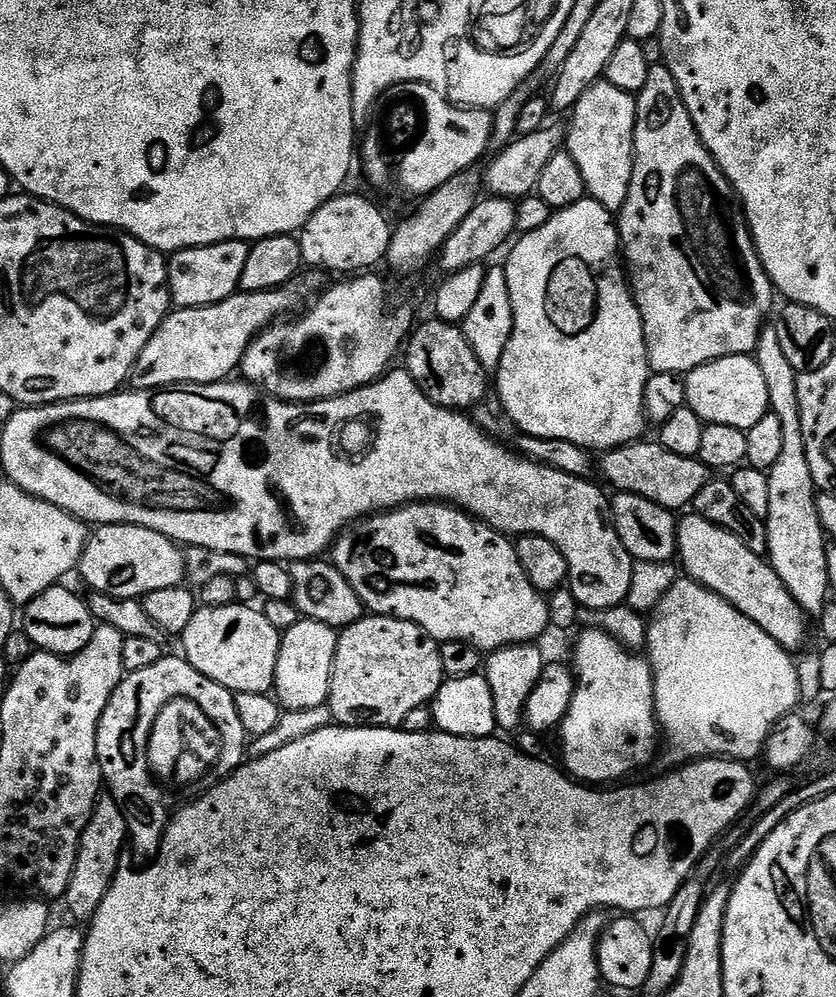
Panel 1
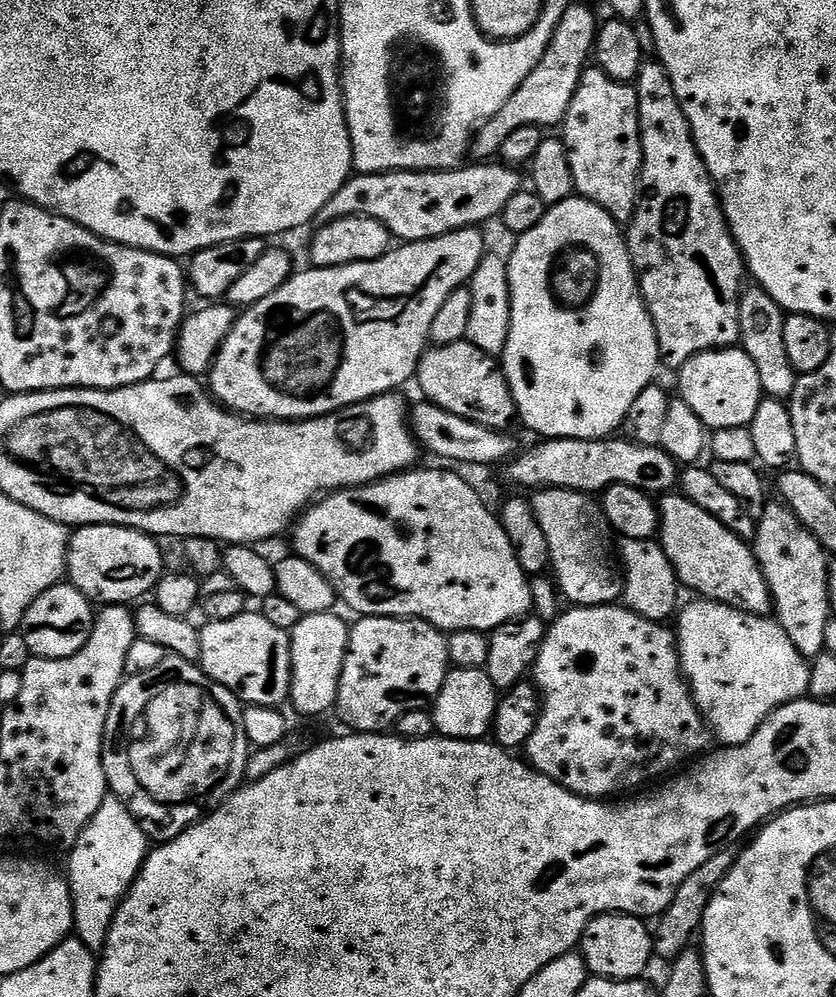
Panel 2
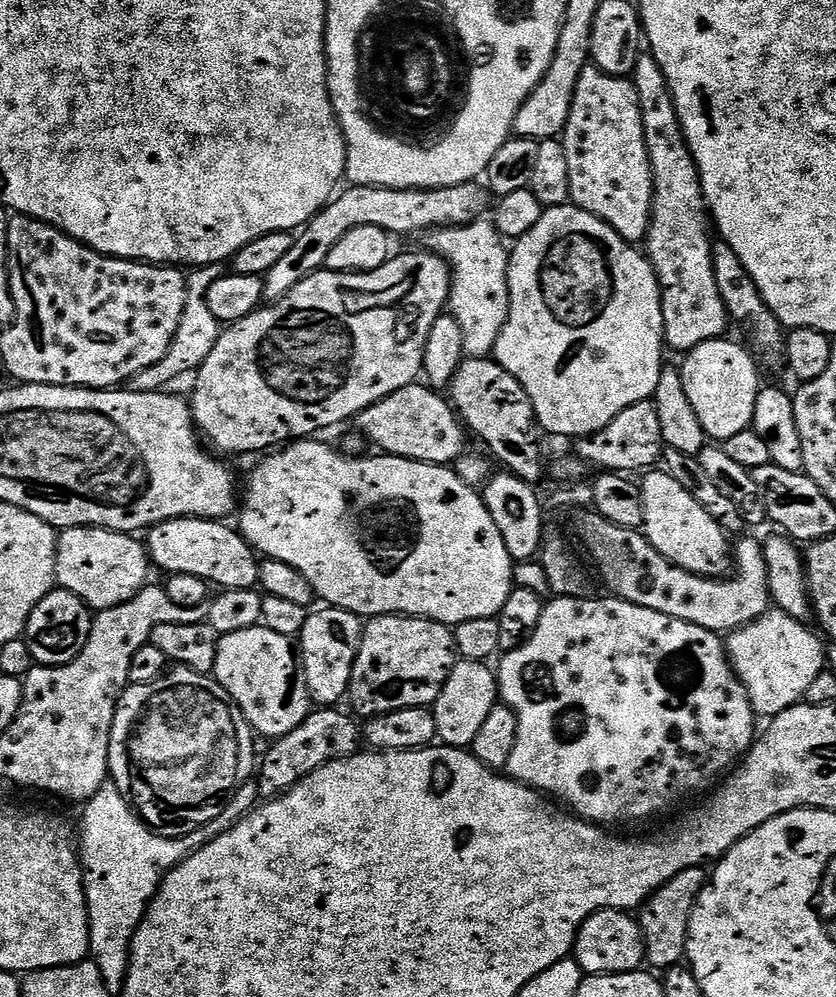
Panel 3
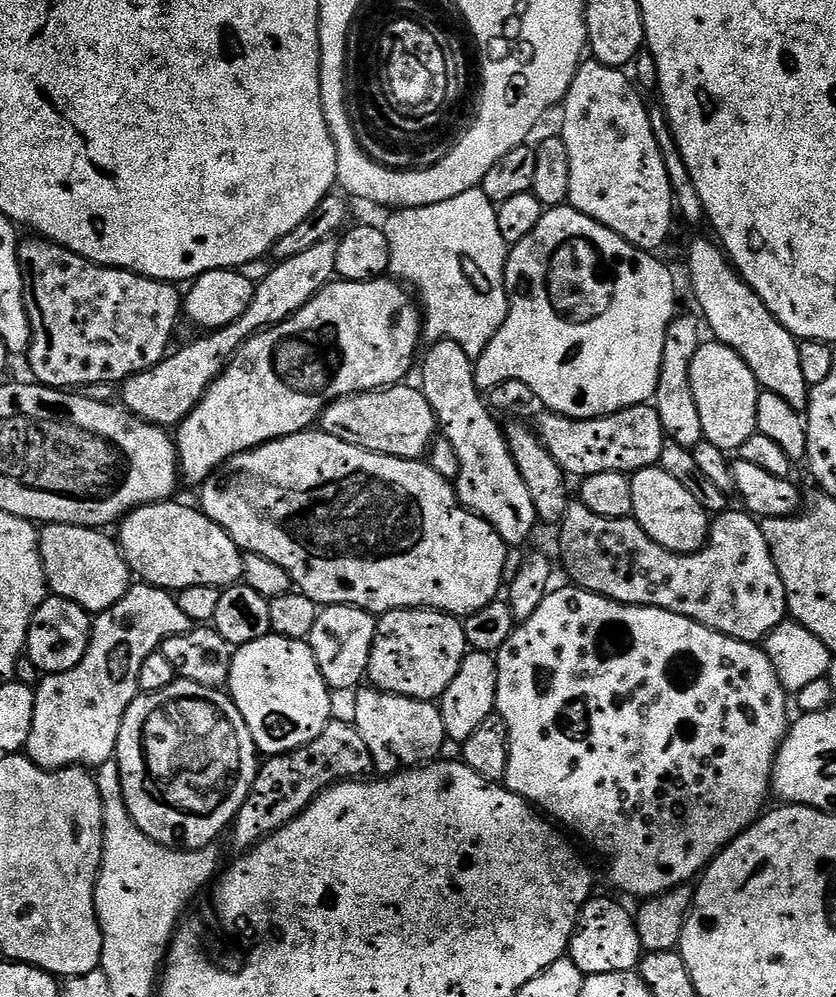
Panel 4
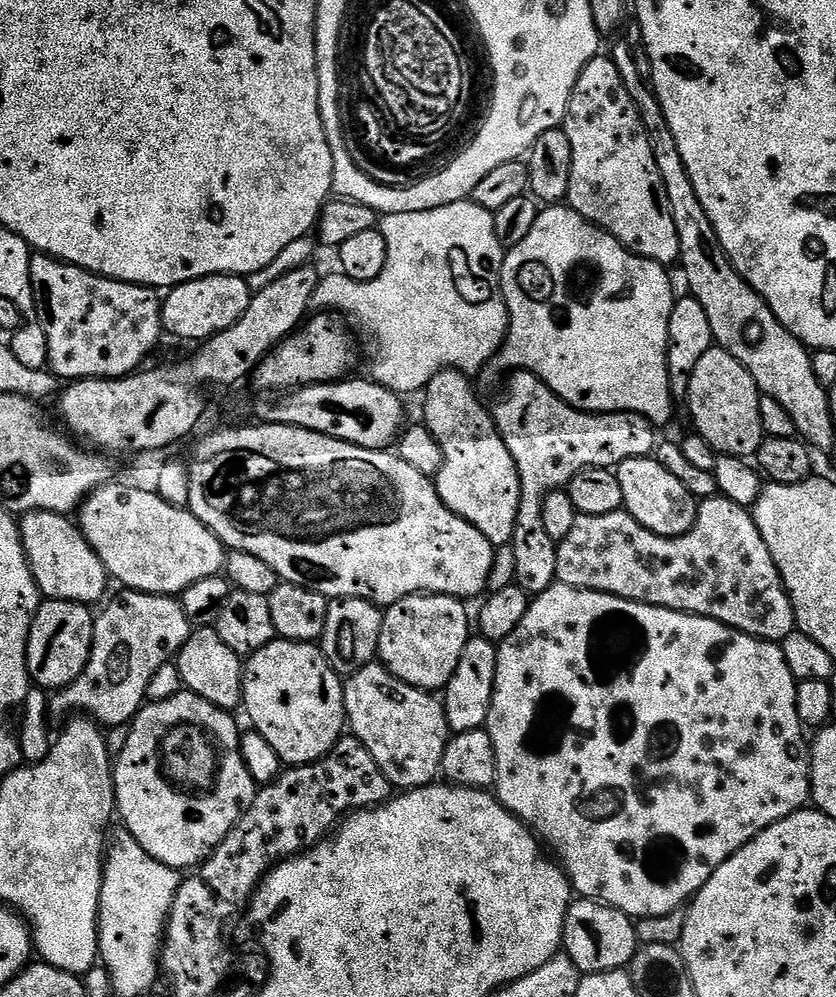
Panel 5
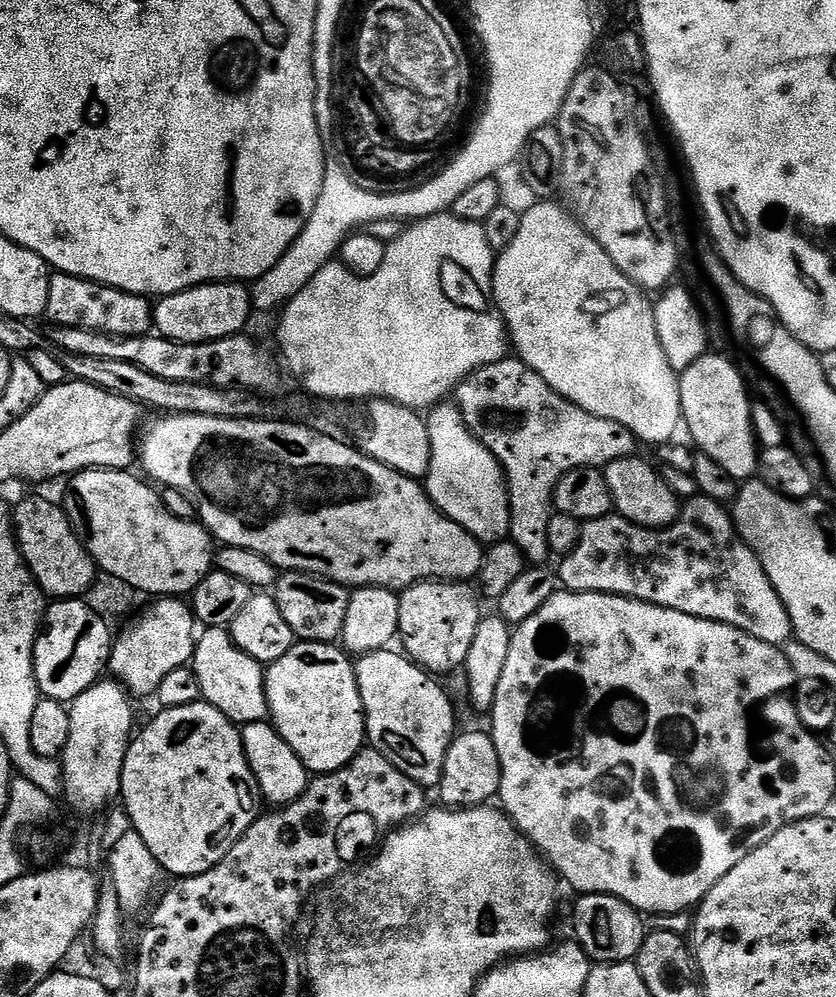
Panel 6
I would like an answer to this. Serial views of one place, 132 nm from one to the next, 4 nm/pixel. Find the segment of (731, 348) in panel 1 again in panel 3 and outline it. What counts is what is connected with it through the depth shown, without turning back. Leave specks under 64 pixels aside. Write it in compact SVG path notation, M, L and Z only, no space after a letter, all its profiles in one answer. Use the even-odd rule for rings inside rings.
M641 54L636 63L636 68L630 77L632 84L636 88L638 94L638 106L642 114L642 130L644 131L644 141L648 147L648 161L652 167L652 221L648 227L646 237L646 255L648 261L652 263L652 268L656 271L656 277L660 283L660 297L662 298L662 318L664 319L664 343L669 349L677 348L680 354L687 354L690 349L698 347L702 342L707 340L718 340L725 335L724 332L730 325L730 317L726 306L722 302L722 294L718 294L718 286L714 282L714 262L712 261L713 237L708 237L708 228L710 232L710 216L706 211L704 203L704 191L700 185L700 172L696 169L696 160L692 157L692 151L688 149L688 139L684 136L684 127L680 125L680 119L676 113L676 103L672 97L671 90L668 89L666 78L662 74L662 70L658 66L658 62L651 54Z

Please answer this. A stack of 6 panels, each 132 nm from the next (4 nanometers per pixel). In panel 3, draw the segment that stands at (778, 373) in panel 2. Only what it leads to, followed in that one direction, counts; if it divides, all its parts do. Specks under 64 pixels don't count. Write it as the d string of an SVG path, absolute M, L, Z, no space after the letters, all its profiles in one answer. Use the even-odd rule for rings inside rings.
M717 239L712 246L712 261L714 262L714 282L718 286L718 294L722 294L722 302L726 306L729 317L735 323L737 320L752 335L753 342L760 347L761 357L764 355L772 364L781 363L784 360L786 329L770 310L770 306L766 306L762 298L762 290L758 290L758 282L750 278L750 270L742 266L742 258L738 258L734 250L730 250L725 240Z

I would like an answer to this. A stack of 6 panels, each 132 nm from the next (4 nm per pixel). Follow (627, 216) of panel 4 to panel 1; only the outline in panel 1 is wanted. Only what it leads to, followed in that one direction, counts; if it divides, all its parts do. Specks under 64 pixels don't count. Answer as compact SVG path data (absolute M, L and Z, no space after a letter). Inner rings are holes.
M609 80L596 81L570 110L572 121L566 124L566 151L574 158L582 173L585 193L597 200L606 211L618 214L630 194L630 178L634 170L634 134L636 133L636 96L626 90L618 90Z

